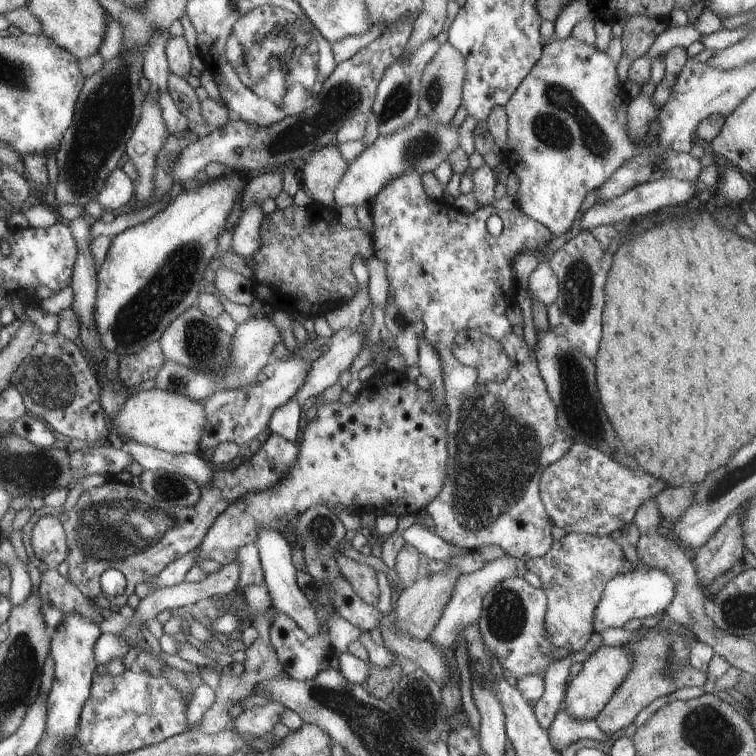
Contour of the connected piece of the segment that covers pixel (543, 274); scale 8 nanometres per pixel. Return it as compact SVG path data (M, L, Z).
M549 262L539 263L528 280L528 298L530 302L540 300L542 304L546 304L546 308L553 304L560 294L560 282L556 278L556 274L552 272Z

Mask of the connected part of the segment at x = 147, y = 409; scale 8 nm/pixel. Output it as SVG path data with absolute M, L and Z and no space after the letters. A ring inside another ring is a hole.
M158 388L132 394L124 404L124 408L118 412L118 416L110 418L113 439L121 445L134 440L138 444L152 446L156 450L170 454L198 453L198 442L200 436L203 436L204 424L207 424L205 404L192 400L184 394L158 390Z

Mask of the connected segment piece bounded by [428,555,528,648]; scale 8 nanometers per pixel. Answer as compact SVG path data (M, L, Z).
M502 556L502 558L496 558L492 562L480 568L480 570L472 573L462 573L456 580L456 588L452 592L452 600L448 600L447 608L444 608L443 616L440 616L440 620L436 622L435 628L432 628L428 640L433 646L438 648L452 648L459 642L460 632L474 624L479 620L482 609L482 598L484 594L488 594L490 588L496 586L496 582L506 580L506 578L523 577L526 574L528 568L524 561L514 556Z

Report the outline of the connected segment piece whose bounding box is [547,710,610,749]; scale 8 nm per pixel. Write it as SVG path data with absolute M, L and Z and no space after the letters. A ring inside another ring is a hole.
M560 710L556 714L556 719L552 726L547 730L552 747L566 749L571 744L580 739L594 739L596 741L606 742L610 740L610 735L604 734L597 726L595 719L576 720L568 712Z

